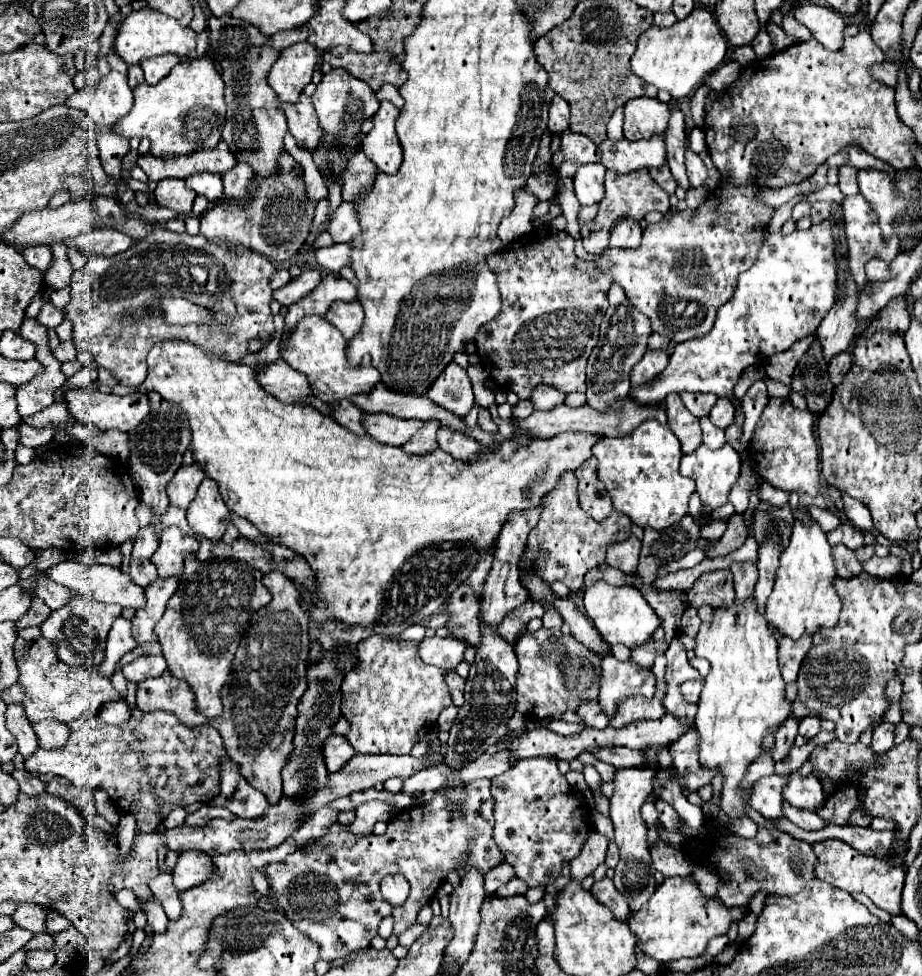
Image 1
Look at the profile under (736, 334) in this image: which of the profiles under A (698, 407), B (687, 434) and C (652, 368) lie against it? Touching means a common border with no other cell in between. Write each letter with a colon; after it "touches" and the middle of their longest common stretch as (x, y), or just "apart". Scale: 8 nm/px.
A: touches (700, 392)
B: touches (669, 394)
C: touches (655, 378)

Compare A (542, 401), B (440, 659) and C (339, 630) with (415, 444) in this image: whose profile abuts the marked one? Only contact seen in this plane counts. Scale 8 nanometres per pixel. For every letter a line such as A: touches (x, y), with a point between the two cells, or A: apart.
A: apart
B: apart
C: touches (416, 453)

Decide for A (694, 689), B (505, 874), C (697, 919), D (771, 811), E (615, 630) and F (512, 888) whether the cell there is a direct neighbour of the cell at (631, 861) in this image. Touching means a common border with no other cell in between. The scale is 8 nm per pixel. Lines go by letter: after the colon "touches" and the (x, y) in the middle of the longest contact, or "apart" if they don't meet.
A: apart
B: apart
C: touches (646, 901)
D: apart
E: apart
F: apart

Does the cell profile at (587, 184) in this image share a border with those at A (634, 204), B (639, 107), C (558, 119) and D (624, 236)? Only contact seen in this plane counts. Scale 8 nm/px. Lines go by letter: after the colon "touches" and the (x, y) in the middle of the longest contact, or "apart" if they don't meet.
A: touches (604, 186)
B: apart
C: apart
D: apart

